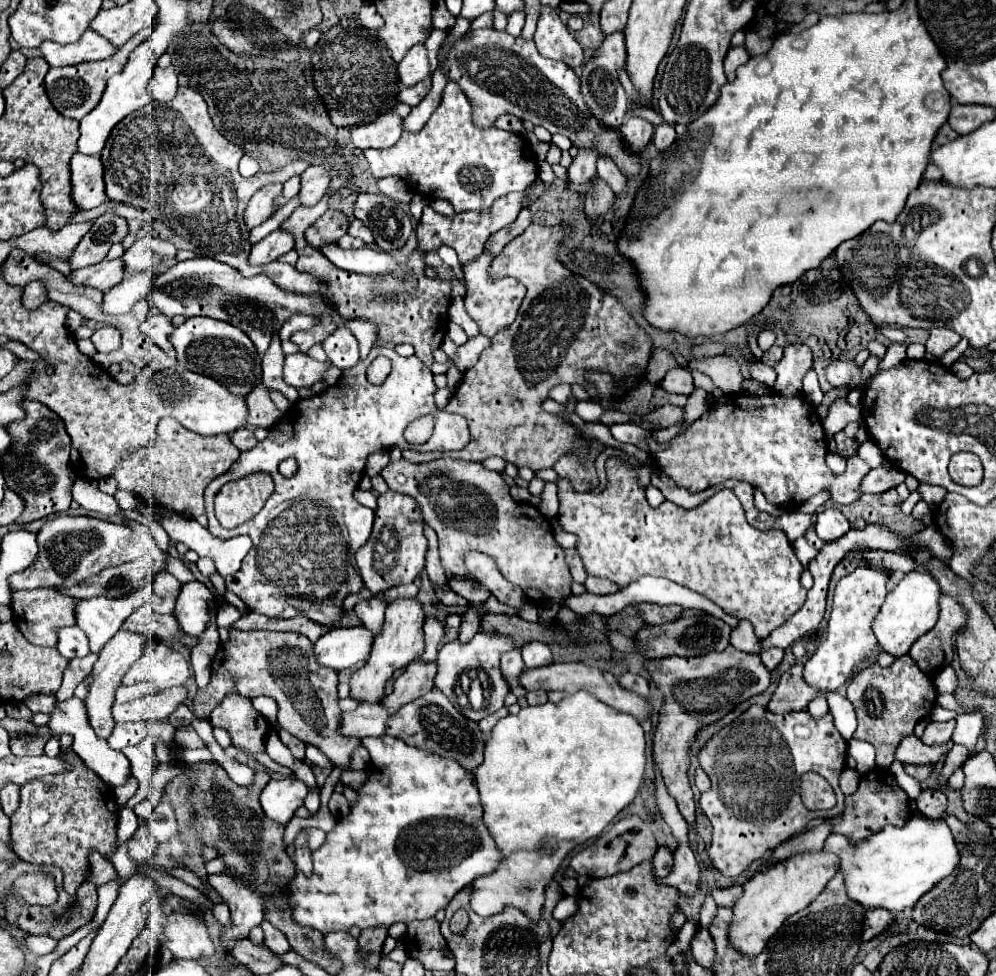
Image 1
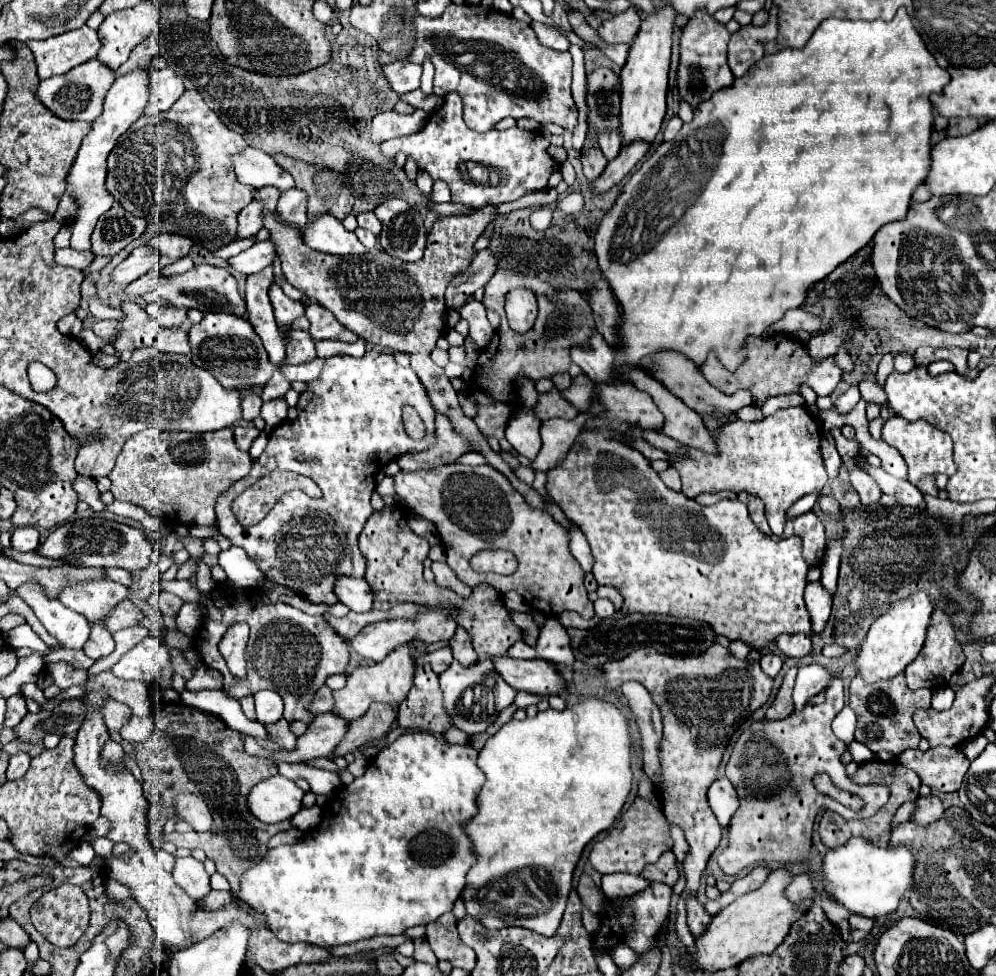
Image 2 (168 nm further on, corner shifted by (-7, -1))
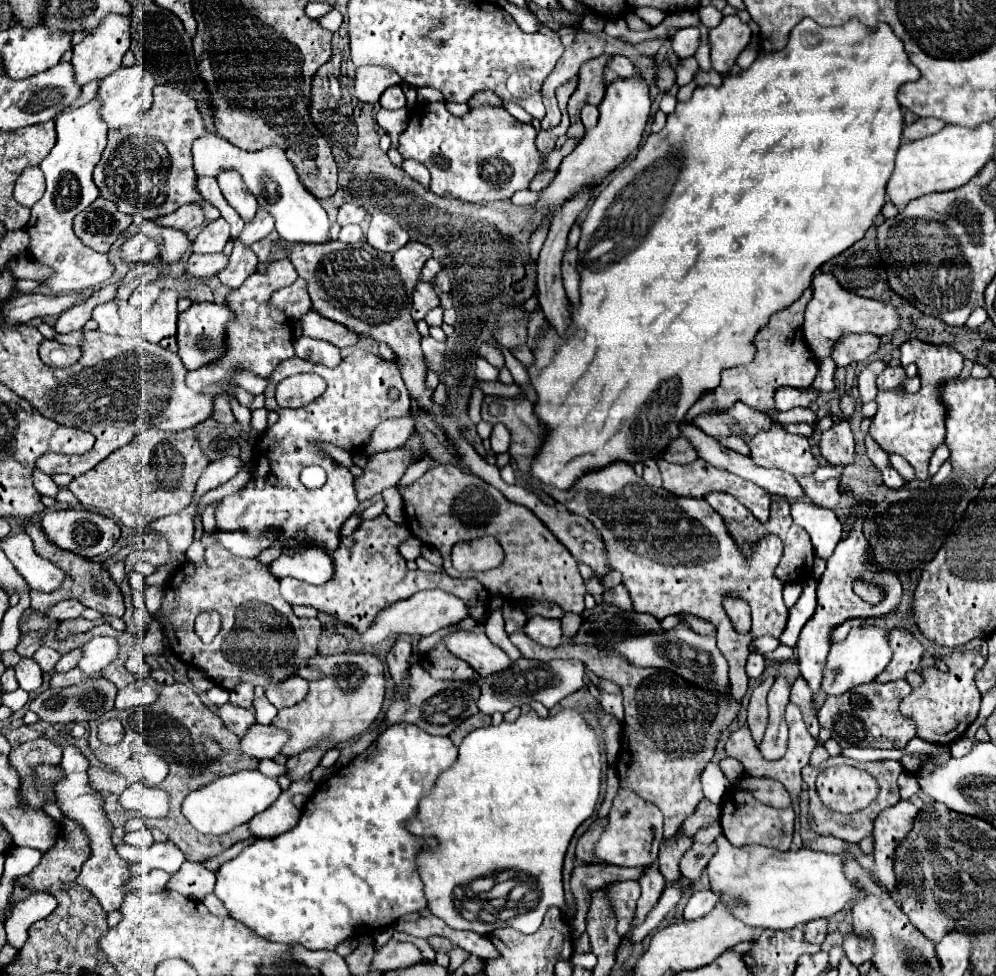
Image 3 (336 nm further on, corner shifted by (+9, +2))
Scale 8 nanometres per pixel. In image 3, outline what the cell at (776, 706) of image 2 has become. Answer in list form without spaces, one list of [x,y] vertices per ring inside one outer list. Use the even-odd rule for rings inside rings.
[[[766,678],[750,696],[750,704],[748,704],[748,726],[754,734],[754,740],[760,742],[762,734],[766,730],[768,724],[768,704],[766,704],[766,696],[770,686],[774,684],[774,678]]]

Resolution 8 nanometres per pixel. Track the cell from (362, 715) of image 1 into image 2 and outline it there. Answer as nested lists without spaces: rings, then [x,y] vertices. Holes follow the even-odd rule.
[[[316,715],[316,719],[308,725],[306,733],[296,737],[296,749],[294,751],[268,751],[260,747],[257,741],[247,736],[244,742],[244,750],[249,755],[268,757],[282,763],[302,763],[316,757],[326,757],[334,751],[334,747],[342,741],[342,737],[348,731],[348,721],[336,717],[336,715]]]

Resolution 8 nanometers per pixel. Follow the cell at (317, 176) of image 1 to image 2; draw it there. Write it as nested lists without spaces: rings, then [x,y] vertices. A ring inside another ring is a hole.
[[[292,189],[286,191],[276,205],[280,219],[292,227],[302,227],[306,223],[306,205],[302,203],[302,191]]]

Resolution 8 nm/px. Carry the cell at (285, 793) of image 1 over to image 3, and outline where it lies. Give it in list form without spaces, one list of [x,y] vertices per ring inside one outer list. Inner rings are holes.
[[[242,770],[188,794],[182,804],[182,814],[202,834],[226,834],[234,826],[250,822],[256,814],[270,808],[280,792],[282,790],[274,778],[258,770]]]

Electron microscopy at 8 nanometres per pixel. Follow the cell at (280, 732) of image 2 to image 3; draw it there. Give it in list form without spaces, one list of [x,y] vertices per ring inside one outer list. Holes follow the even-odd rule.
[[[224,704],[218,712],[222,722],[226,724],[228,730],[232,730],[238,736],[244,736],[250,726],[256,724],[256,714],[254,708],[238,708],[232,704]]]

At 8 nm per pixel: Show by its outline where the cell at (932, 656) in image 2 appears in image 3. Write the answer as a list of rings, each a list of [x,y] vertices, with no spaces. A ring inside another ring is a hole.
[[[894,628],[890,632],[890,640],[892,640],[892,650],[894,650],[892,664],[888,664],[888,668],[876,678],[876,682],[906,680],[908,672],[914,672],[920,668],[922,656],[926,652],[926,648],[914,638],[914,634],[902,628]]]

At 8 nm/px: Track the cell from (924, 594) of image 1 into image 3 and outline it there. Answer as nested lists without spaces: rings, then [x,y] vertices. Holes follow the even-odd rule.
[[[860,626],[850,630],[848,638],[844,642],[836,642],[830,646],[828,662],[824,668],[824,680],[822,680],[822,690],[830,694],[840,694],[846,692],[858,684],[872,682],[892,660],[892,648],[888,640],[888,630],[880,626]]]

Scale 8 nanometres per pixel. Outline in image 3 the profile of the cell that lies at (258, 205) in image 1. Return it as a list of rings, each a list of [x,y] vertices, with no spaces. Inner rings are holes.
[[[218,218],[204,226],[204,230],[194,240],[194,252],[222,252],[230,240],[230,224]]]

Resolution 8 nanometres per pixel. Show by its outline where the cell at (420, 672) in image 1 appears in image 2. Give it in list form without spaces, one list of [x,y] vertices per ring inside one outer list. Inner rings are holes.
[[[372,703],[372,707],[368,709],[368,713],[364,717],[350,723],[348,735],[344,735],[344,739],[336,745],[336,751],[328,759],[334,761],[336,757],[354,753],[356,749],[368,745],[370,741],[384,737],[390,731],[390,725],[394,723],[396,715],[398,715],[398,709],[394,709],[390,705]]]

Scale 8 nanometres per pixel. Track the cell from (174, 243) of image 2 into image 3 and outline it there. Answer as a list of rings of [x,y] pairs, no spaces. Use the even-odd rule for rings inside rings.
[[[190,204],[190,206],[180,208],[180,212],[174,212],[172,216],[156,220],[156,224],[162,226],[162,228],[182,230],[184,234],[188,234],[190,230],[194,230],[194,228],[198,228],[198,226],[204,224],[204,214],[200,212],[200,206]]]

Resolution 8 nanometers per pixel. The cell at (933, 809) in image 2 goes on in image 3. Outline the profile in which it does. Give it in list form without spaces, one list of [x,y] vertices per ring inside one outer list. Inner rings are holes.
[[[900,800],[896,806],[884,810],[874,824],[874,876],[886,890],[894,892],[894,868],[892,868],[892,850],[914,824],[918,808],[910,800]]]

